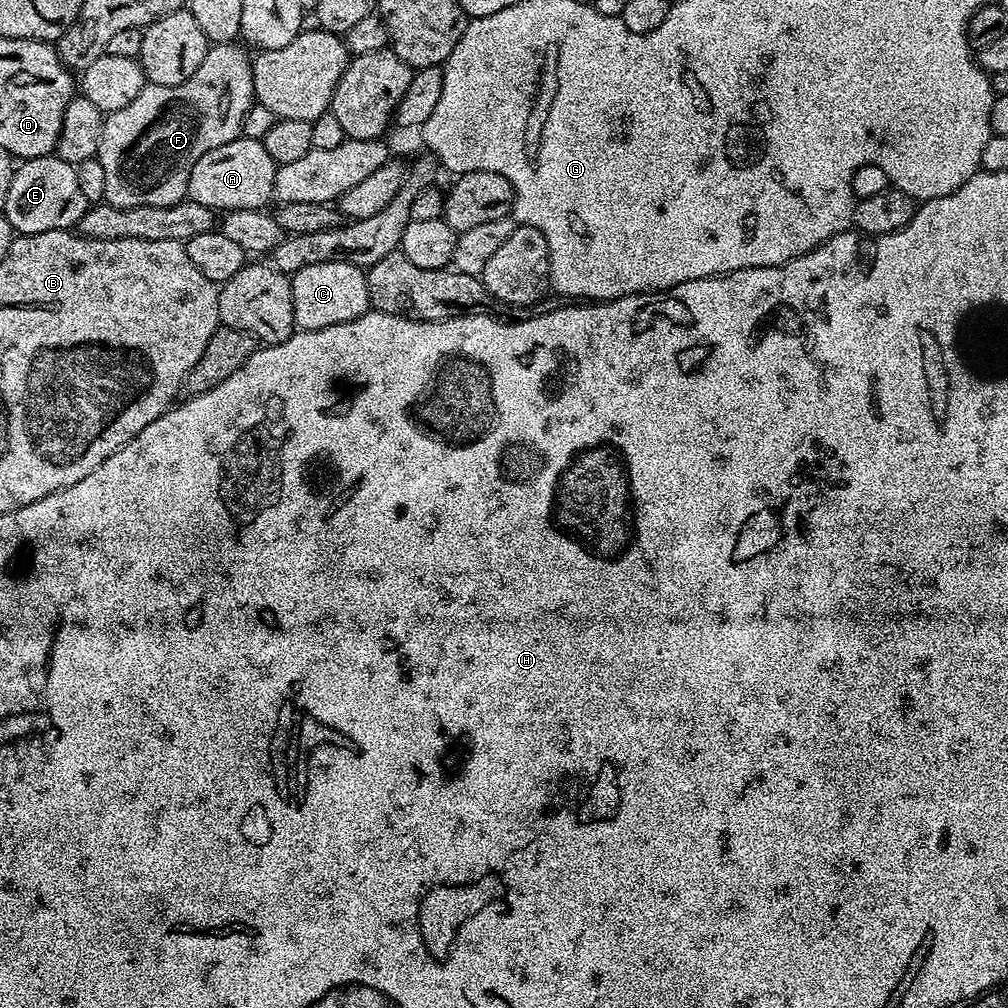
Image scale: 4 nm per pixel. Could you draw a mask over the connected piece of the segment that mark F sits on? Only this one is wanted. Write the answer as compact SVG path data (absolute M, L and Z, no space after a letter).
M236 42L212 44L206 58L202 58L202 66L198 66L186 82L178 86L145 83L142 94L138 94L134 102L105 115L98 158L102 162L102 170L106 170L104 200L107 203L119 208L174 206L188 195L190 170L194 170L194 162L198 162L202 154L218 146L226 146L226 142L241 135L243 120L254 103L256 87L252 77L252 60L238 45Z

